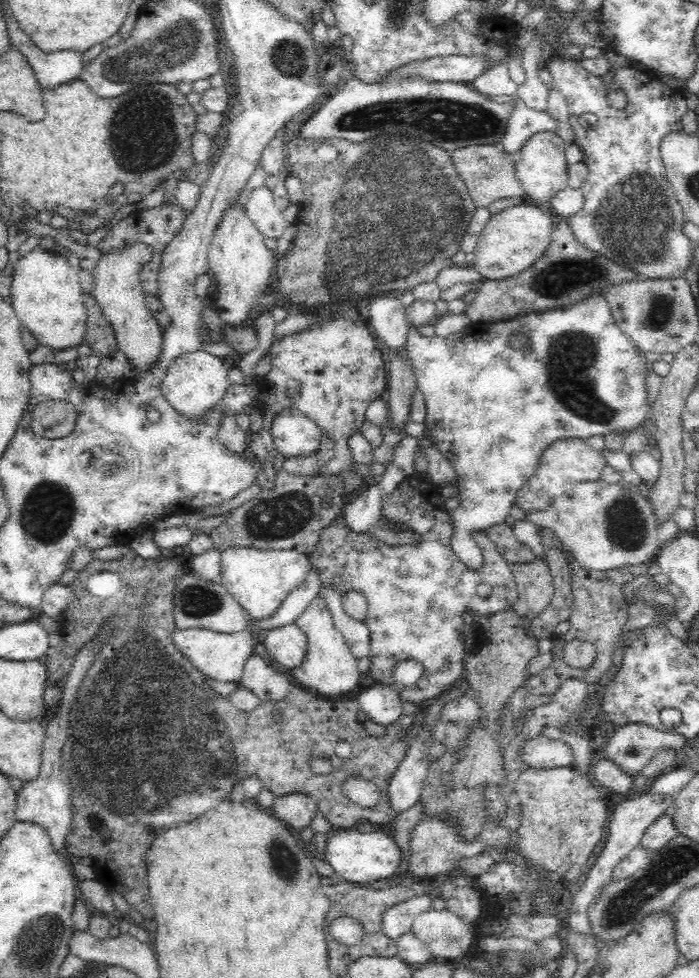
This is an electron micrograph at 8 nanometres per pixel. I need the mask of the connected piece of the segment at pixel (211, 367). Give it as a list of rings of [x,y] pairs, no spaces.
[[[198,350],[192,354],[184,354],[176,362],[172,362],[161,384],[161,391],[178,415],[182,415],[188,421],[199,423],[205,419],[206,413],[220,403],[228,390],[230,384],[226,379],[226,374],[228,374],[228,369],[220,357]]]

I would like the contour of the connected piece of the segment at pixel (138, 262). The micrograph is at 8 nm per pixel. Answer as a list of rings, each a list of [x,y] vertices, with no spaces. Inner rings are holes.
[[[134,242],[130,246],[122,246],[102,253],[102,256],[94,262],[91,271],[92,284],[94,284],[91,294],[112,325],[118,348],[136,370],[144,370],[146,366],[152,366],[158,362],[158,356],[161,354],[164,328],[149,311],[145,301],[146,293],[141,285],[141,268],[149,263],[152,257],[153,248],[149,244]]]

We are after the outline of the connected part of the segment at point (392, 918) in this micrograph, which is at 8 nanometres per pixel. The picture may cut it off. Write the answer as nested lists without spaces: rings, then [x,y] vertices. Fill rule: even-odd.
[[[426,894],[390,906],[388,910],[382,912],[382,933],[393,940],[402,936],[406,930],[410,930],[414,918],[432,909],[432,901],[433,896]]]

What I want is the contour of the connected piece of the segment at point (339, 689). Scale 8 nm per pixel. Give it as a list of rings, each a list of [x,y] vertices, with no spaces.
[[[314,598],[310,604],[307,604],[295,624],[307,638],[306,656],[300,666],[292,669],[292,676],[296,678],[296,682],[300,682],[302,686],[322,696],[332,696],[332,698],[351,694],[352,690],[358,690],[363,686],[365,682],[362,682],[360,678],[366,678],[366,676],[363,676],[358,669],[358,659],[351,653],[346,639],[334,627],[333,617],[326,601],[322,598]]]

